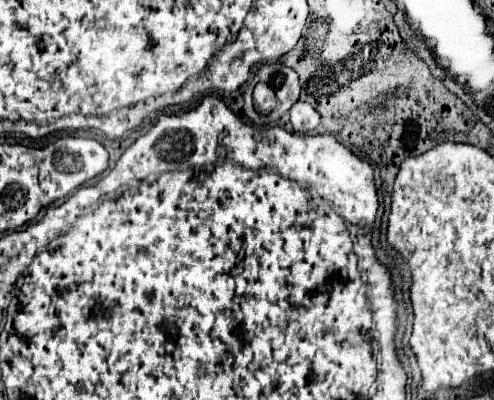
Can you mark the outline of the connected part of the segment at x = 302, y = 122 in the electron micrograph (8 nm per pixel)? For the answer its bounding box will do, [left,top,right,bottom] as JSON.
[290,102,320,132]

